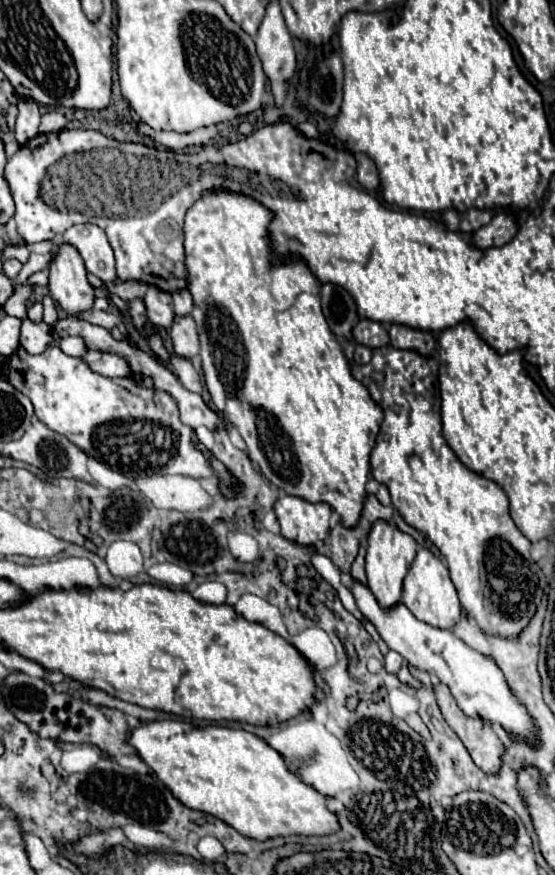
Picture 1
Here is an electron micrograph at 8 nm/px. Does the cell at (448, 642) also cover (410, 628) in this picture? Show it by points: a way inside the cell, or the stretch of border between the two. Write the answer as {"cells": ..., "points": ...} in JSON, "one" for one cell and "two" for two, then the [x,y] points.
{"cells":"one","points":[[431,634]]}

